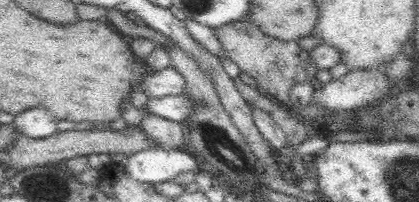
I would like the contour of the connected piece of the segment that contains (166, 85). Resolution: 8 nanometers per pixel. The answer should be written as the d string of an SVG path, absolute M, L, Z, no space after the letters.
M166 67L159 71L150 72L144 78L141 90L148 97L162 98L163 96L182 94L184 86L182 73L172 67Z

